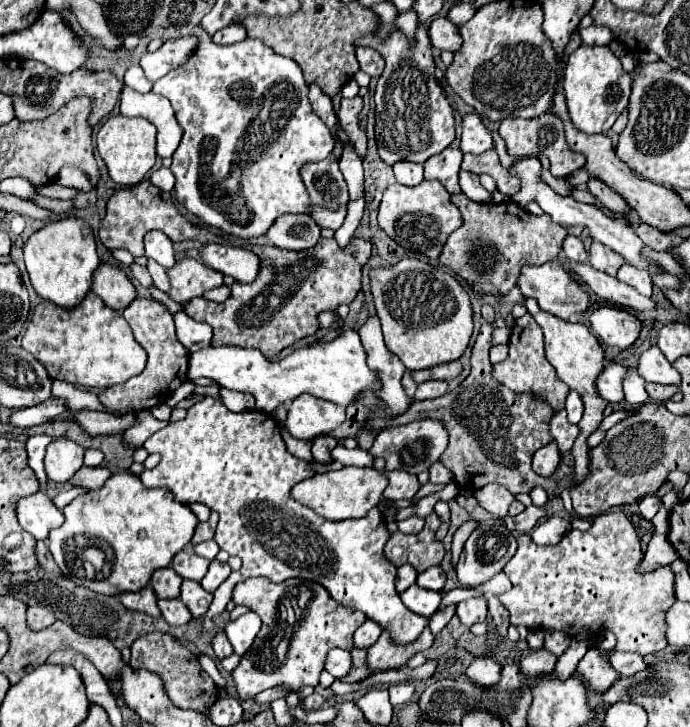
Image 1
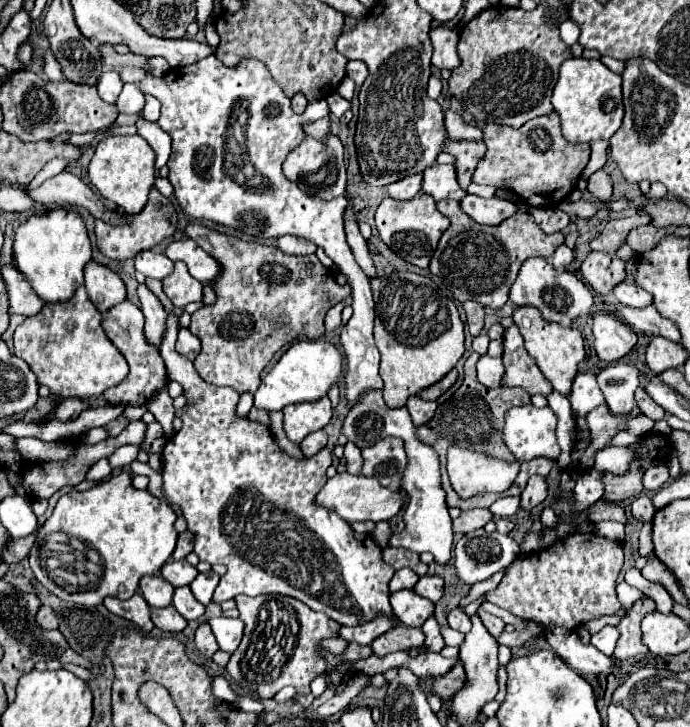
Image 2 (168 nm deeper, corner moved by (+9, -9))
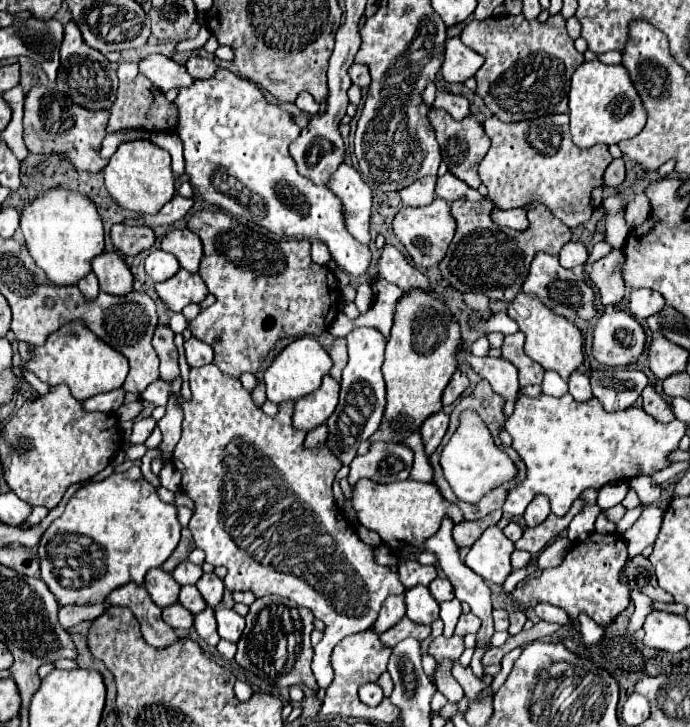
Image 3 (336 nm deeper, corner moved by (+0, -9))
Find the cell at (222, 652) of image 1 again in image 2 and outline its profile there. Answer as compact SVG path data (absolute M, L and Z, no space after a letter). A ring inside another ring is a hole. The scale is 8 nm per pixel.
M201 623L197 633L195 633L195 643L197 643L197 649L205 655L205 657L213 657L213 653L219 651L219 645L215 641L215 635L209 627L209 623Z

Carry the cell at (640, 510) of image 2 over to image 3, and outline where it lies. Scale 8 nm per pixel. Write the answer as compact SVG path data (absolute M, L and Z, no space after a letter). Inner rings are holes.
M634 477L628 485L638 493L644 505L652 505L660 501L660 487L652 481L652 477Z

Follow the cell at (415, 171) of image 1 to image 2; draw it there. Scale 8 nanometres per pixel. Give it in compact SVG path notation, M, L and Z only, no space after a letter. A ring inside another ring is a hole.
M409 175L407 179L399 179L387 187L389 195L393 199L413 199L421 191L421 179L423 175Z

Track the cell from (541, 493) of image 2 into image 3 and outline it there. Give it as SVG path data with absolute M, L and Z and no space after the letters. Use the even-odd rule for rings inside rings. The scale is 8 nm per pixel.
M538 495L538 499L532 499L532 503L524 511L524 521L528 527L540 525L550 515L550 501L544 495Z

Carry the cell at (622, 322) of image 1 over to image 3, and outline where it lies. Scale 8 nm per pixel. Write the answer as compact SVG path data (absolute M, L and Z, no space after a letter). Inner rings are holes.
M606 311L592 333L592 353L608 367L630 367L644 351L644 329L626 311Z

